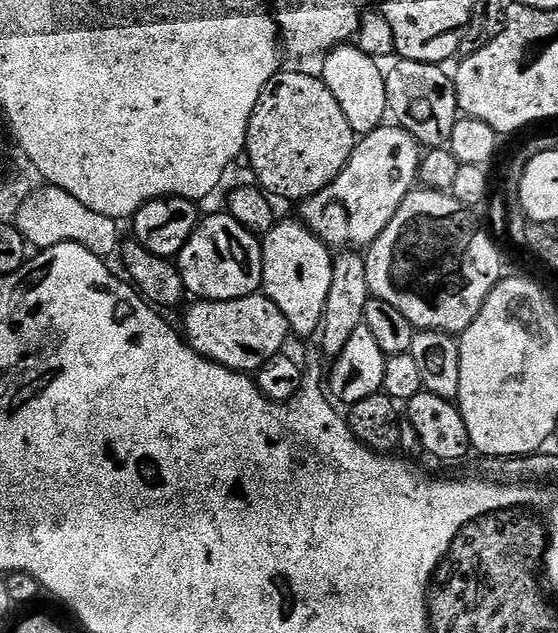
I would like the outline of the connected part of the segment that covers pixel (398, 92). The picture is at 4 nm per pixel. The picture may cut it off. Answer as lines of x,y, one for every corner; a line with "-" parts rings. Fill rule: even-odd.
403,59
395,62
395,67
391,71
385,72
386,77
386,110
389,118
397,126
405,129
411,137
414,138
415,144
421,145
426,149
442,149
450,142
452,129
458,124
460,112
458,109
458,98
454,92
454,84
451,76
446,75
441,66
436,63
417,63

